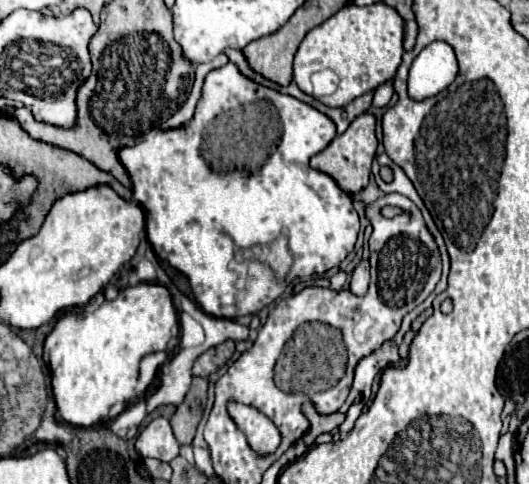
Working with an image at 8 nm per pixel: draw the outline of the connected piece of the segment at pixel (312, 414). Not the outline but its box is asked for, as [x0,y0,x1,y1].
[302,402,346,446]

